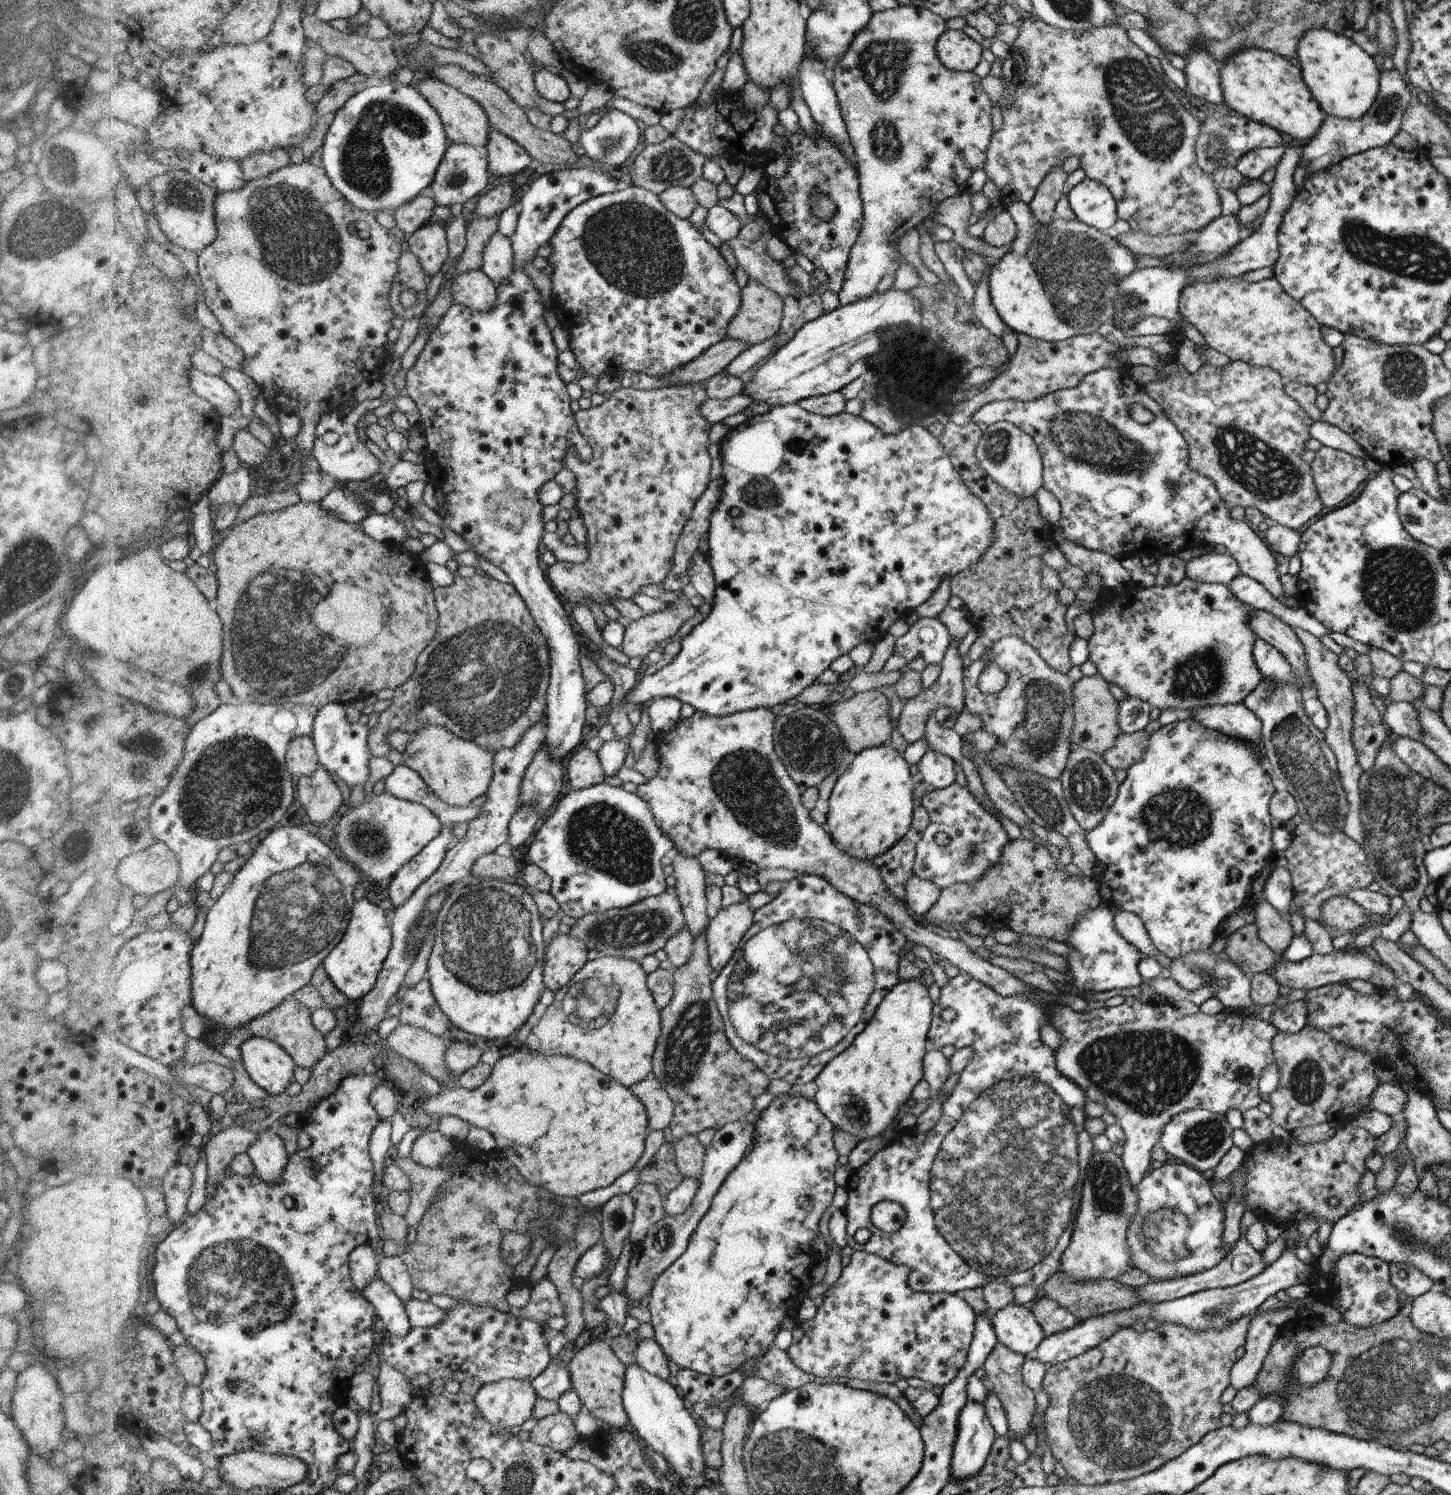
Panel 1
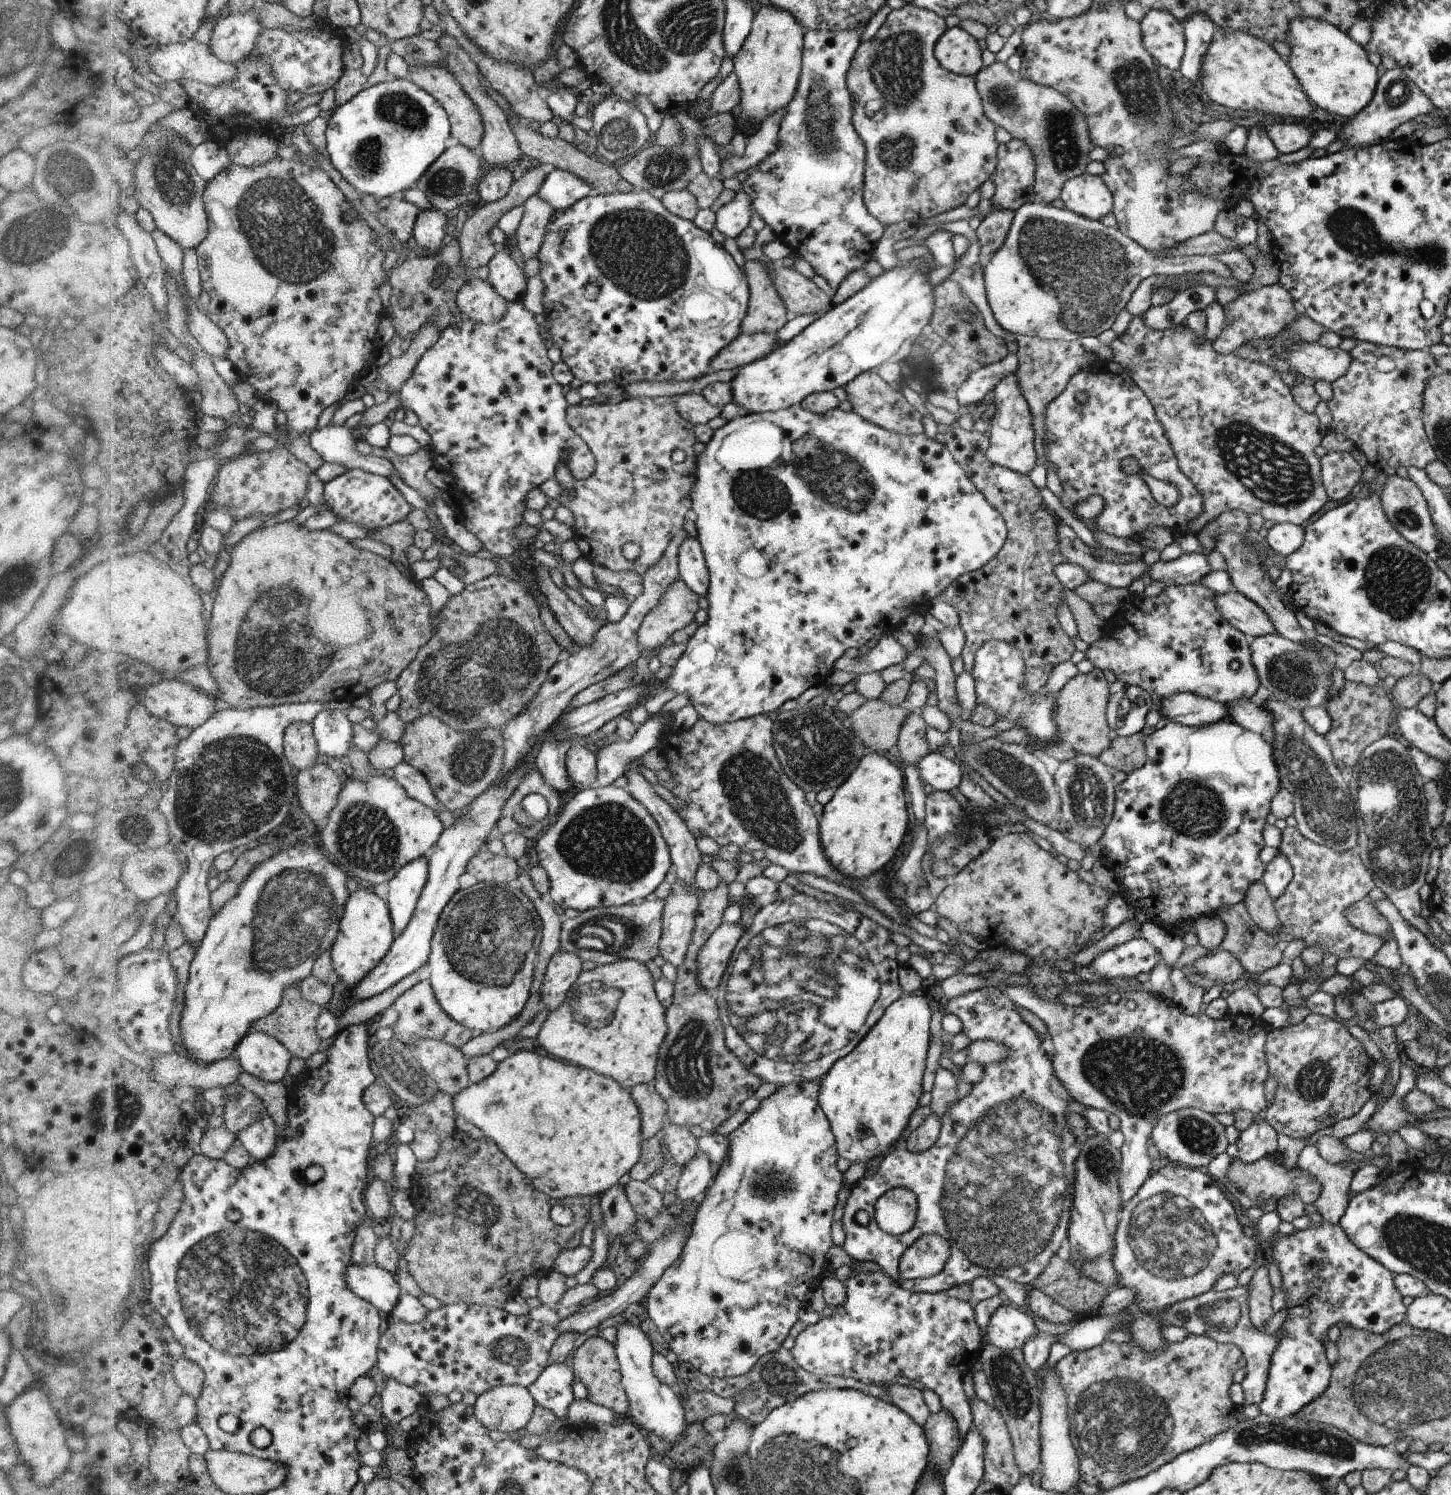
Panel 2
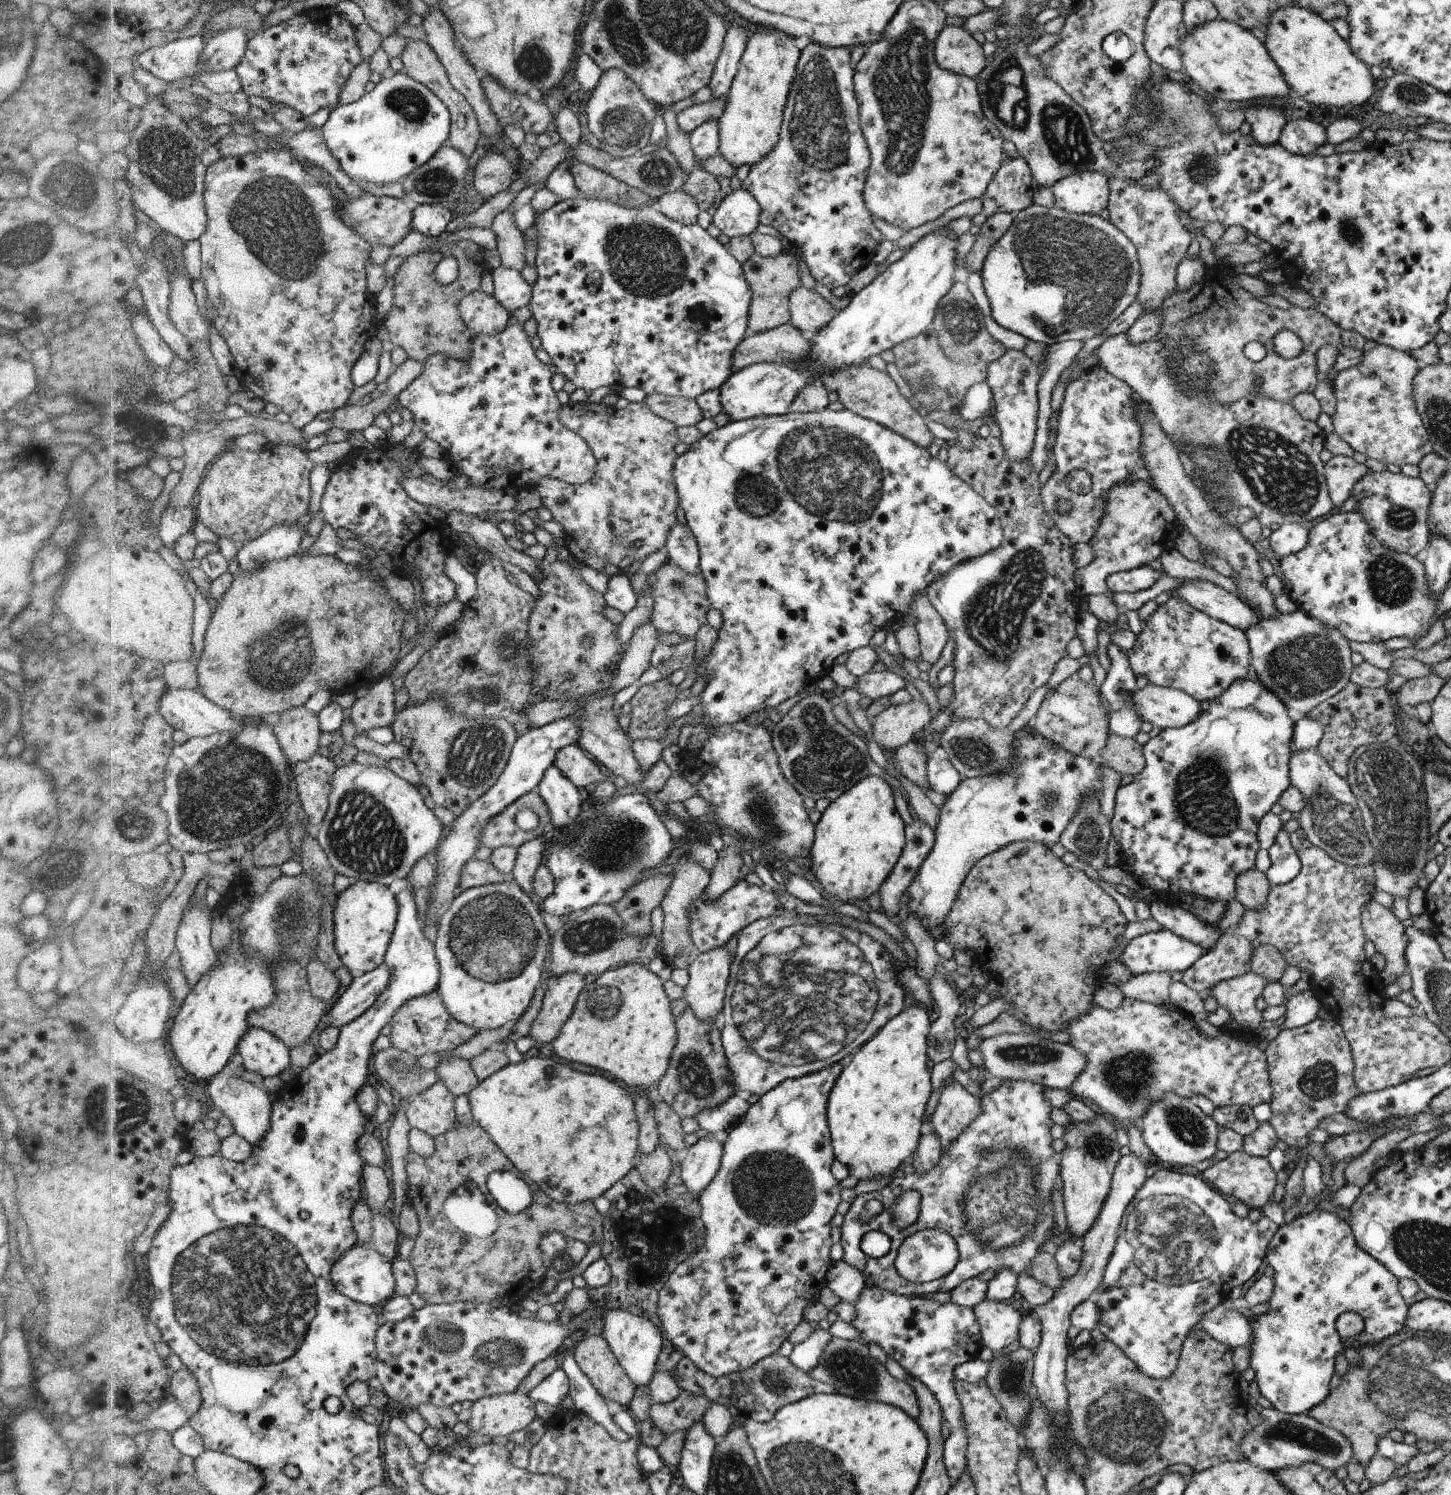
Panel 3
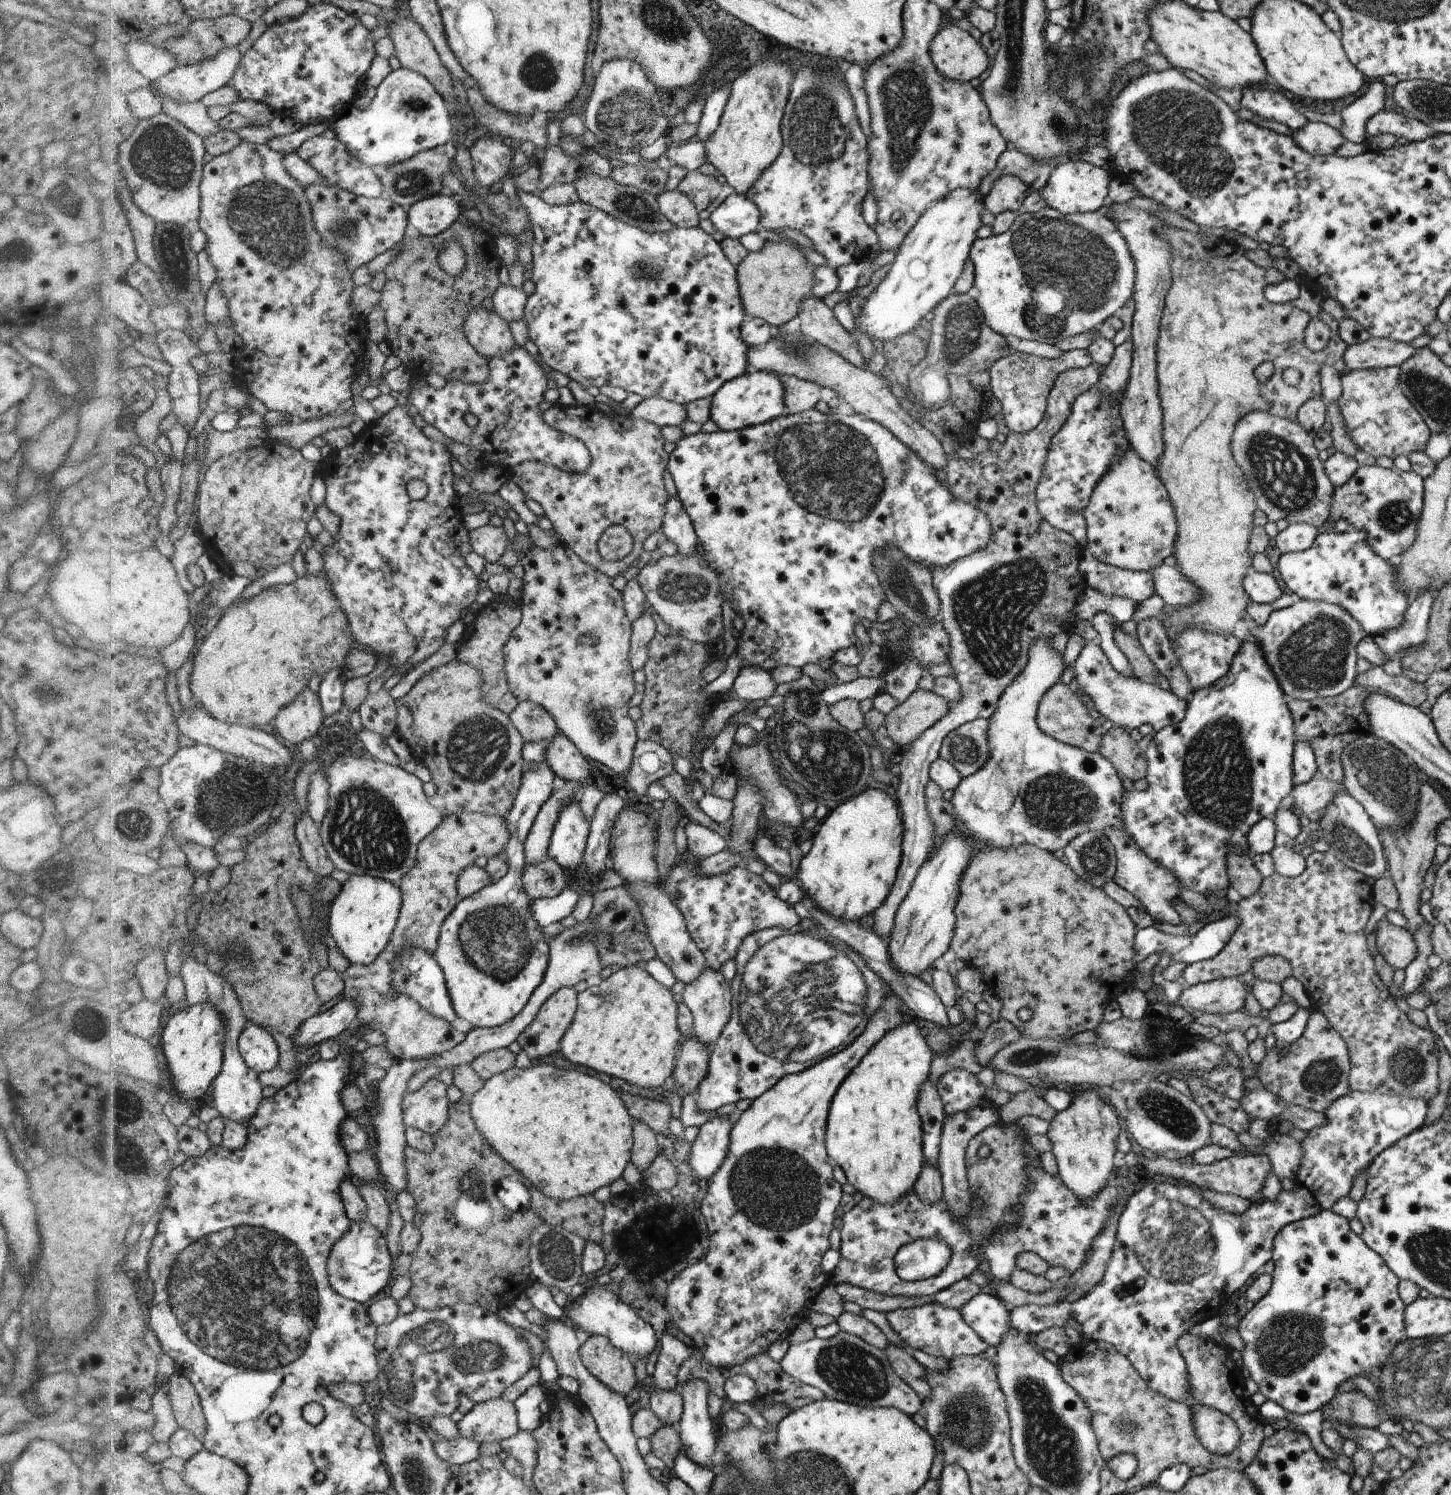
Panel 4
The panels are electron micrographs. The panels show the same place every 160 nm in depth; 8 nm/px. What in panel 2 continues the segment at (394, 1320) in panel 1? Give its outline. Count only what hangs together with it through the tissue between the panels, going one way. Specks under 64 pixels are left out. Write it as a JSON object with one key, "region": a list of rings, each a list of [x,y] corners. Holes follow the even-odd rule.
{"region":[[[375,1263],[364,1266],[352,1264],[346,1272],[346,1278],[354,1294],[389,1316],[400,1302],[402,1291],[394,1275]]]}

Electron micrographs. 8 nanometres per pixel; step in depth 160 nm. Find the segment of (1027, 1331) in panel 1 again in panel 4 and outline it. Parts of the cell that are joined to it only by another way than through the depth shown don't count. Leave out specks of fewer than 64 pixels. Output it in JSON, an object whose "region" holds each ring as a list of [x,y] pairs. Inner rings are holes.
{"region":[[[987,1290],[968,1300],[960,1312],[987,1346],[998,1348],[1006,1332],[1012,1328],[1010,1311],[1005,1302]]]}

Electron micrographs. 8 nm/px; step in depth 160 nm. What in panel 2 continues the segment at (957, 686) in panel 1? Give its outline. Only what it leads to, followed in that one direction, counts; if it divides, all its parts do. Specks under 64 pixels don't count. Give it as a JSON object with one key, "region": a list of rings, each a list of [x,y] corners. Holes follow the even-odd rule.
{"region":[[[912,711],[910,716],[906,716],[906,722],[902,724],[900,739],[897,743],[900,758],[906,766],[908,764],[916,766],[918,760],[930,753],[928,742],[926,742],[927,730],[928,726],[920,716],[920,712]]]}

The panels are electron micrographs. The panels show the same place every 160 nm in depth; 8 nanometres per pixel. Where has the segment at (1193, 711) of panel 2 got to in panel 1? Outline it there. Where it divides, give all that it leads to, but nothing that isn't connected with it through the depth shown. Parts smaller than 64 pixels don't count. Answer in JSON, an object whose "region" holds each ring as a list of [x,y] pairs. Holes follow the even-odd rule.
{"region":[[[1241,703],[1236,704],[1223,704],[1223,705],[1212,705],[1199,708],[1193,712],[1193,718],[1196,722],[1202,723],[1209,729],[1217,730],[1221,733],[1226,733],[1237,739],[1243,741],[1250,741],[1253,745],[1256,745],[1264,758],[1263,744],[1261,742],[1261,720],[1257,718],[1257,713],[1246,708]]]}

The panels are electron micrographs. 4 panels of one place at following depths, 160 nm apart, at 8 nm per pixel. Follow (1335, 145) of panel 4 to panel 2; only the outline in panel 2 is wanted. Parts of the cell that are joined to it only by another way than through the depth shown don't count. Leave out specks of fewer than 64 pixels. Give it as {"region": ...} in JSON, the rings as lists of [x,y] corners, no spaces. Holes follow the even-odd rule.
{"region":[[[1286,121],[1264,128],[1279,154],[1290,154],[1304,149],[1315,131],[1308,123]]]}

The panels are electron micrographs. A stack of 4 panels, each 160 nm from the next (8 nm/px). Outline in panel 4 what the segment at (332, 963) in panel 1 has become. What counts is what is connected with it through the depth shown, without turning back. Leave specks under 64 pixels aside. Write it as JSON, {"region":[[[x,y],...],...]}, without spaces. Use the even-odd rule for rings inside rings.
{"region":[[[352,875],[329,911],[331,933],[346,958],[353,964],[368,966],[385,951],[400,919],[404,898],[392,882],[368,875]]]}

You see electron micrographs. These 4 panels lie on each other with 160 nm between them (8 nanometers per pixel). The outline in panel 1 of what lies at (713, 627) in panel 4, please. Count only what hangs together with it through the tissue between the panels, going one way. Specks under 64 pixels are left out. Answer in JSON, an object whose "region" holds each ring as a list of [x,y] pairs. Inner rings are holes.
{"region":[[[683,594],[664,610],[632,621],[625,628],[624,651],[646,662],[647,654],[662,642],[666,642],[668,638],[672,638],[680,630],[680,626],[694,614],[696,614],[696,608]]]}

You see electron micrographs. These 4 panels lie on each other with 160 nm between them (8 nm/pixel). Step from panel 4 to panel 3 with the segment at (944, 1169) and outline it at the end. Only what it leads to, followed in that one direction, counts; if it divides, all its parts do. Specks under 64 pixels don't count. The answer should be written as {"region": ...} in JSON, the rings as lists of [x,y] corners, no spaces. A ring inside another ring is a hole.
{"region":[[[957,1081],[942,1086],[938,1106],[930,1120],[942,1151],[946,1151],[980,1114],[979,1097],[969,1094]]]}

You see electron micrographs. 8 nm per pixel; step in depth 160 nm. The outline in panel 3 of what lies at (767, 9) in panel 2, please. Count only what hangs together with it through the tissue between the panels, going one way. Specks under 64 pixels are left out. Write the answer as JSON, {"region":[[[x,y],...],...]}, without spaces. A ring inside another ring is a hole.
{"region":[[[767,27],[761,28],[758,33],[754,34],[748,39],[745,52],[743,53],[742,59],[739,63],[739,68],[734,78],[733,84],[731,85],[729,94],[725,100],[725,108],[722,117],[717,120],[719,123],[719,154],[736,170],[737,174],[730,177],[730,188],[731,191],[740,190],[743,186],[742,171],[744,171],[744,164],[749,164],[750,167],[760,163],[769,153],[773,152],[773,149],[779,144],[779,136],[781,133],[781,125],[784,123],[784,111],[785,105],[788,103],[788,97],[792,93],[792,83],[796,78],[797,65],[800,63],[801,51],[796,47],[795,40],[793,37],[788,37],[782,32],[768,29]]]}

